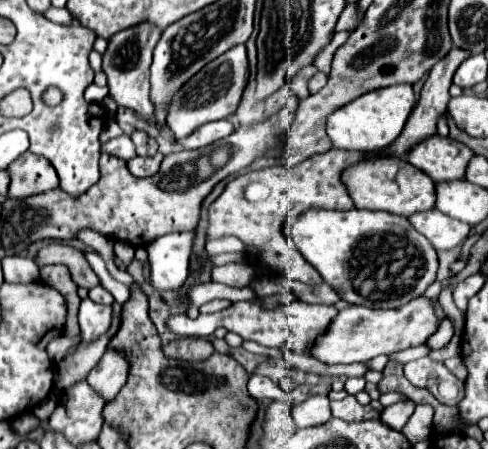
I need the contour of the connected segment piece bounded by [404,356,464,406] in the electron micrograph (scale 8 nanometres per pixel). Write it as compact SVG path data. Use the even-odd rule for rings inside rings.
M428 356L404 364L406 378L416 388L426 388L442 404L454 406L464 396L464 382L458 380L442 362L434 362Z

